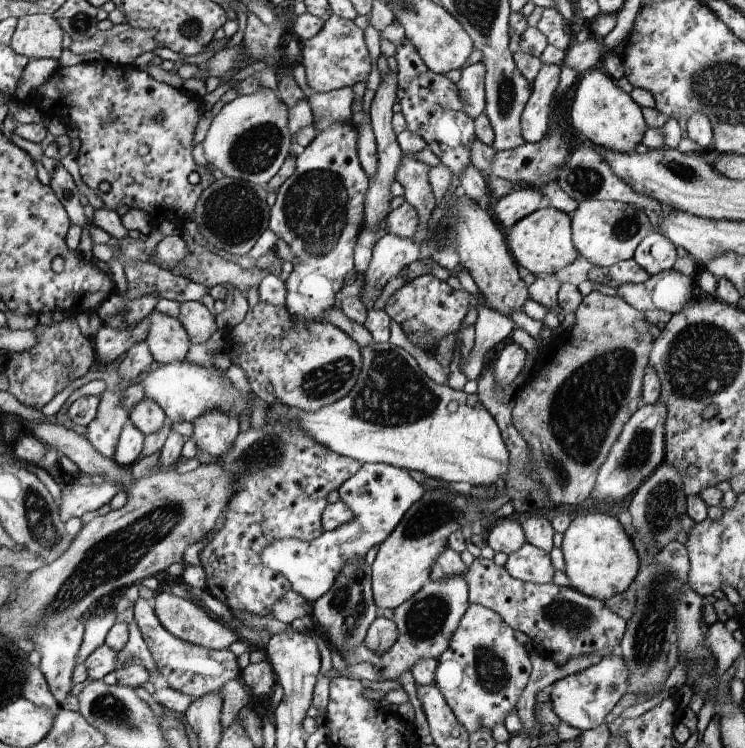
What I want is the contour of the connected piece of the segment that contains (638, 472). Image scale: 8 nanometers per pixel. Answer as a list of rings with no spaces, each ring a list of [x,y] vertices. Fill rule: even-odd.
[[[661,398],[650,405],[640,406],[639,410],[628,420],[620,437],[612,444],[606,461],[598,470],[595,486],[589,498],[595,504],[599,502],[620,502],[631,492],[638,489],[665,461],[664,424],[666,408]]]

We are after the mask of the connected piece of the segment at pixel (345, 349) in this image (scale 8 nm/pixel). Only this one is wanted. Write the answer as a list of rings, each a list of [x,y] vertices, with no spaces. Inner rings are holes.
[[[263,301],[249,308],[246,318],[226,334],[229,346],[240,344],[232,364],[244,370],[253,394],[272,406],[276,402],[306,411],[332,405],[353,390],[360,374],[360,348],[336,326],[326,321],[293,325],[286,306]]]

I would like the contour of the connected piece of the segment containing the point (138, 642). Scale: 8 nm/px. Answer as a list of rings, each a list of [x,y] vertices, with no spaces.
[[[134,619],[127,626],[129,629],[129,639],[124,649],[117,653],[115,668],[120,670],[130,657],[136,656],[143,662],[142,665],[150,673],[151,679],[157,678],[160,676],[160,673],[157,672],[156,661],[154,661],[150,654],[150,649],[146,646],[146,641],[142,637],[142,631],[140,631],[138,623]]]

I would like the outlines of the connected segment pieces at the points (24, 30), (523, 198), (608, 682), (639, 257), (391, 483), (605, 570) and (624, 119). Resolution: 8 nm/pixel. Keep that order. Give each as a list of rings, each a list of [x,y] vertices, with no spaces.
[[[37,13],[18,19],[17,28],[12,36],[10,47],[16,54],[30,59],[53,59],[58,61],[62,55],[63,41],[62,26],[53,16],[46,13]]]
[[[520,186],[507,196],[500,197],[496,203],[490,208],[494,212],[494,218],[502,224],[502,229],[510,228],[516,222],[522,220],[526,216],[533,214],[536,210],[545,205],[543,194],[530,186]]]
[[[615,653],[600,658],[601,662],[590,668],[566,676],[548,688],[554,713],[562,721],[574,728],[586,731],[606,723],[606,716],[627,693],[629,671],[625,659]]]
[[[651,233],[638,244],[633,260],[648,275],[671,270],[677,262],[677,247],[660,233]]]
[[[364,463],[357,474],[337,492],[339,500],[353,511],[354,519],[351,522],[334,531],[326,531],[311,542],[294,538],[277,539],[261,553],[261,562],[286,578],[291,590],[300,594],[308,603],[315,603],[326,594],[347,561],[364,557],[370,548],[385,542],[426,491],[405,469],[388,464]]]
[[[582,514],[571,520],[561,547],[566,576],[572,588],[600,601],[627,591],[640,568],[640,554],[619,518],[610,514]]]
[[[600,67],[591,69],[579,77],[572,90],[568,109],[570,110],[572,126],[574,126],[581,139],[594,144],[594,146],[611,149],[620,153],[635,152],[636,145],[642,143],[641,141],[648,128],[642,114],[642,109],[633,102],[629,94],[622,92],[618,88],[616,80],[612,79]]]

